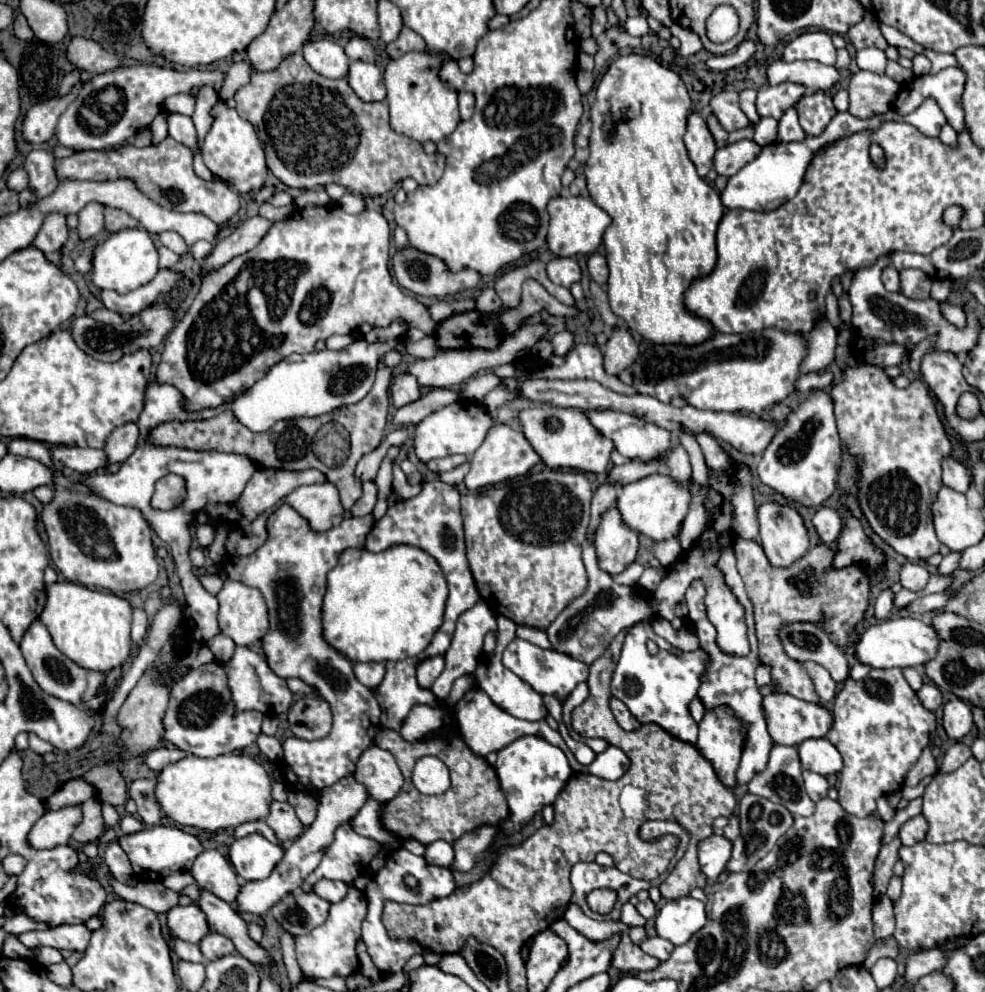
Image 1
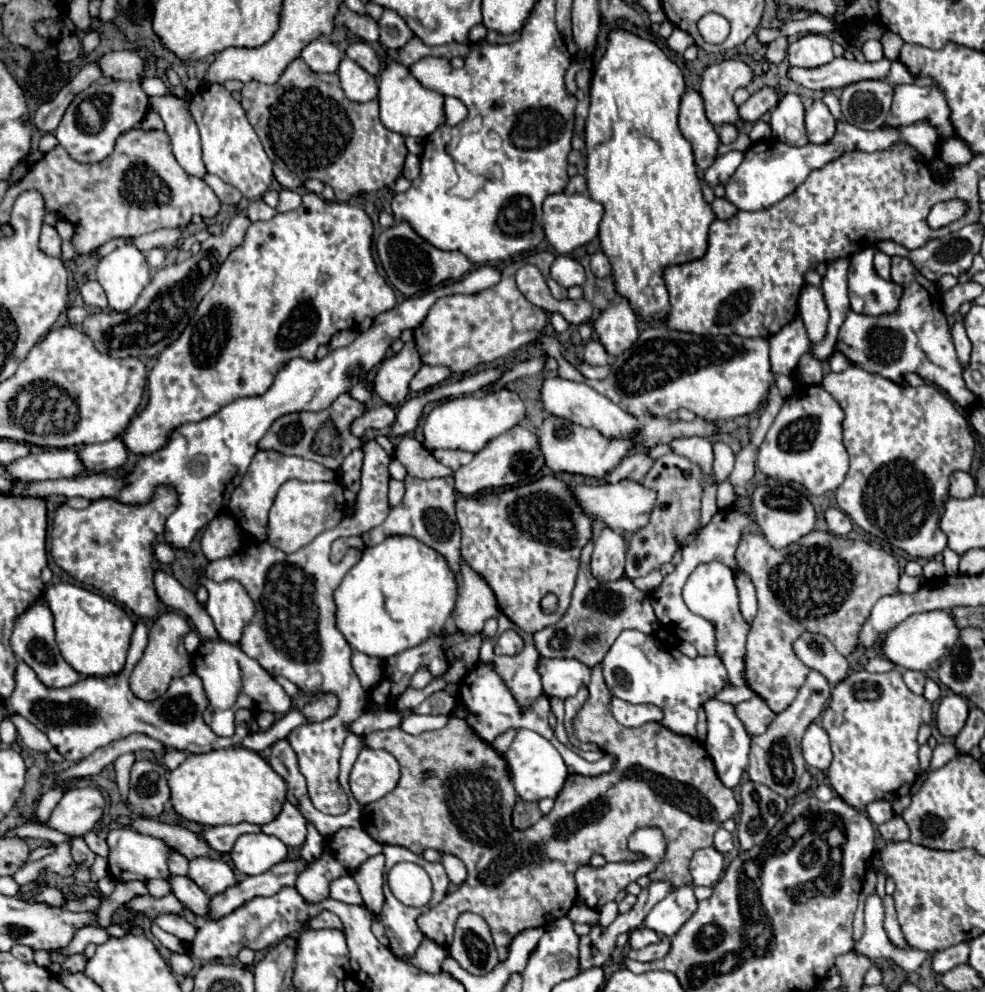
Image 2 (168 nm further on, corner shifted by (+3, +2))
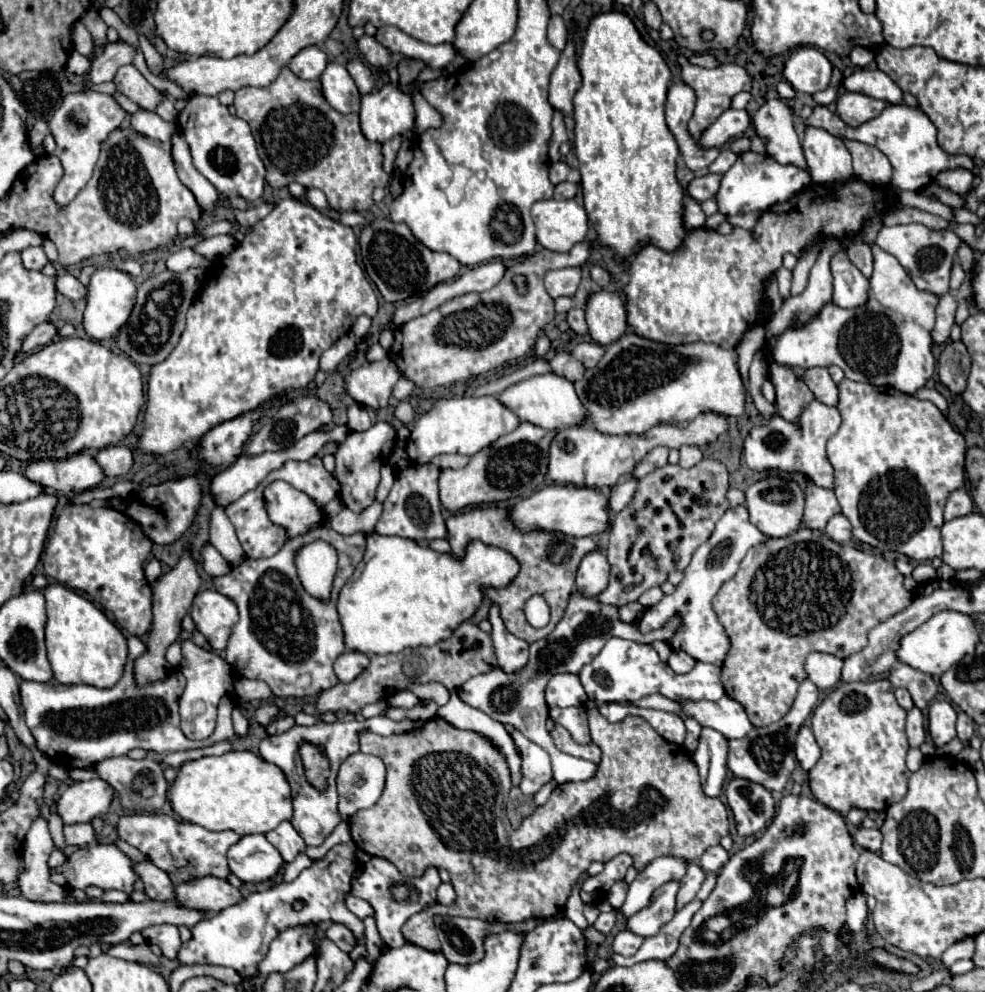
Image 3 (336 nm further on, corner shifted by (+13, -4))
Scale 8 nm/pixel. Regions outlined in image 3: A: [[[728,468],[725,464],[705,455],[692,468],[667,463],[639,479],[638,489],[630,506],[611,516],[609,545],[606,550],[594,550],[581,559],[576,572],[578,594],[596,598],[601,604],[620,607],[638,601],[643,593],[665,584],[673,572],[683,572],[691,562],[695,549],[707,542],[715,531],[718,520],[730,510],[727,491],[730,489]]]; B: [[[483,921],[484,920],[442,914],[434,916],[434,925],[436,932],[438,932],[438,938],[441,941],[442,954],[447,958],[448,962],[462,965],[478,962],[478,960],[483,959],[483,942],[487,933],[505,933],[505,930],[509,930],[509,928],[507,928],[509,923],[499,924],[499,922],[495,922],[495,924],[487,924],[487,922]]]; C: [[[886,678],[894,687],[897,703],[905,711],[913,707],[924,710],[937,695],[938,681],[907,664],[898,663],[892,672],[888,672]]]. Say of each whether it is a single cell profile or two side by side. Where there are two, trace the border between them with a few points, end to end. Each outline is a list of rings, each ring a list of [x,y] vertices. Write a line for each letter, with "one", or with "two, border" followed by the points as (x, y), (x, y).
A: two, border (604, 551), (608, 567), (607, 584), (596, 597)
B: one
C: two, border (894, 689), (896, 687), (906, 689), (914, 706)

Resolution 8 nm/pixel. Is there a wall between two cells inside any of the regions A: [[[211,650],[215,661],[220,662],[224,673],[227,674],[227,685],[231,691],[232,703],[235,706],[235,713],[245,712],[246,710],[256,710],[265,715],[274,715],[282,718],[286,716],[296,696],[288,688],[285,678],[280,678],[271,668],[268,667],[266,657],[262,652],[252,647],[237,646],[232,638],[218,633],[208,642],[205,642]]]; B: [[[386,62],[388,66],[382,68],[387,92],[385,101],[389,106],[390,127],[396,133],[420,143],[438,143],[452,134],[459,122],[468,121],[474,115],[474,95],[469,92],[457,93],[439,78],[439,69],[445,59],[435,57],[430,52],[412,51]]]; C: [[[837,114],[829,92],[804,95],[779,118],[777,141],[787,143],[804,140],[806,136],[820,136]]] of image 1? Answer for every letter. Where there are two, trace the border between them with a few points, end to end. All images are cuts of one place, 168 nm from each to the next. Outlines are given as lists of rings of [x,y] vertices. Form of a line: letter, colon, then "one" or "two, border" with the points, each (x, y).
A: two, border (236, 645), (229, 658), (226, 661), (220, 662)
B: two, border (458, 93), (456, 99), (458, 115), (461, 120)
C: two, border (795, 107), (798, 123), (807, 135)

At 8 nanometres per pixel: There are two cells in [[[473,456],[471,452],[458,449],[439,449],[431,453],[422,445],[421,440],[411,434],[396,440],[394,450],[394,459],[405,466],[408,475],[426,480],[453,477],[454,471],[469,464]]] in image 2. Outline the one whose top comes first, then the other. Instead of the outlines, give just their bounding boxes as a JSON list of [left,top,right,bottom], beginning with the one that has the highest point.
[[394,434,454,480],[432,449,474,470]]

